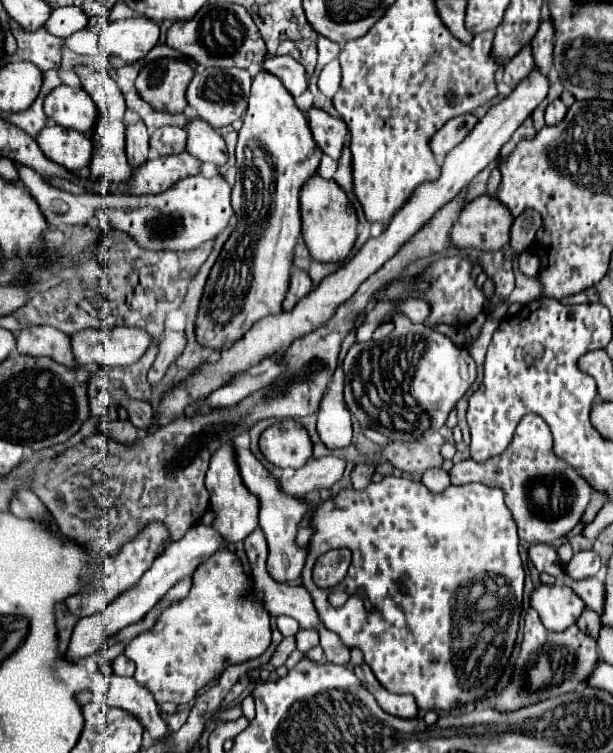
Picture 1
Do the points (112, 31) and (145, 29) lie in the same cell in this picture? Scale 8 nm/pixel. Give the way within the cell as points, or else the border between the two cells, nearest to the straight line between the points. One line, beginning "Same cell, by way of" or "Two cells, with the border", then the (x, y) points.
Same cell, by way of (129, 27)

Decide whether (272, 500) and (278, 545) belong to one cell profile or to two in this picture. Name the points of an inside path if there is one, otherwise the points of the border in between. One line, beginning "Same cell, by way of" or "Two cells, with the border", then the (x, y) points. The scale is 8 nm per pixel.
Same cell, by way of (273, 541)

